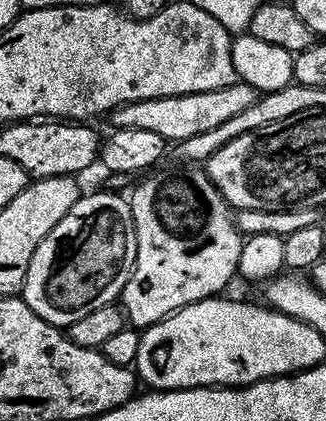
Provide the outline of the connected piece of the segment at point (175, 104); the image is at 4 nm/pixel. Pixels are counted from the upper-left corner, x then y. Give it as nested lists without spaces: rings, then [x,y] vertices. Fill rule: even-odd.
[[[237,81],[206,93],[134,101],[113,109],[110,113],[111,126],[122,129],[150,129],[150,133],[158,133],[158,137],[165,141],[179,141],[194,137],[198,133],[206,133],[206,129],[218,129],[222,121],[230,121],[230,117],[250,109],[257,97],[258,92],[250,85]]]

